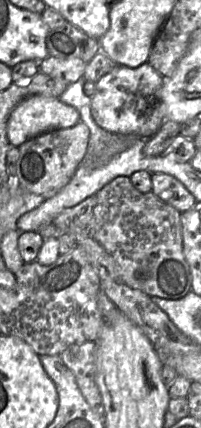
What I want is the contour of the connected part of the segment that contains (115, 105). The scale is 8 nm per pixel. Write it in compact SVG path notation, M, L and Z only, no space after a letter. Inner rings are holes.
M148 63L138 67L117 65L96 82L91 97L91 115L96 124L114 135L147 140L162 125L160 91L163 77Z

